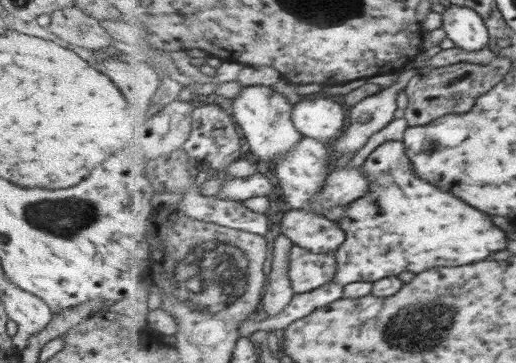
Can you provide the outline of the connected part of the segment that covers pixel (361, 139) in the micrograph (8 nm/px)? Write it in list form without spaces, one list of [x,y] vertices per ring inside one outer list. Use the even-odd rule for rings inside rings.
[[[412,68],[407,71],[398,72],[398,80],[396,80],[394,86],[383,88],[378,94],[367,96],[348,109],[349,127],[345,129],[344,135],[332,142],[330,146],[330,149],[334,150],[336,156],[346,156],[346,154],[362,150],[370,136],[374,136],[376,132],[380,132],[380,130],[386,128],[390,122],[395,120],[396,110],[398,110],[398,92],[406,88],[408,82],[418,70],[418,68]]]

